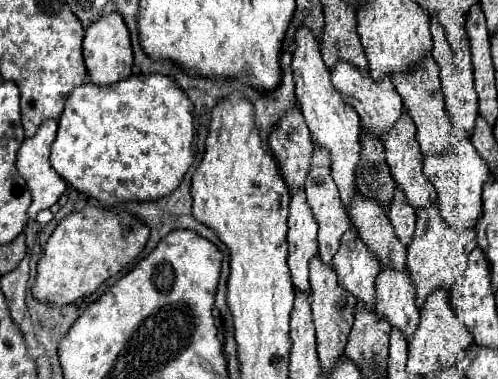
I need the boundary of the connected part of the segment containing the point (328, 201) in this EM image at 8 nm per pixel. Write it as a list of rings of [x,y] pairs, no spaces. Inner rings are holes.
[[[316,148],[314,156],[312,156],[312,170],[308,174],[308,182],[306,182],[306,204],[310,206],[316,222],[318,222],[318,256],[326,266],[332,266],[332,258],[340,248],[340,238],[342,234],[350,228],[350,218],[344,210],[344,206],[340,204],[340,196],[338,196],[338,188],[330,176],[330,164],[328,164],[328,152]]]

